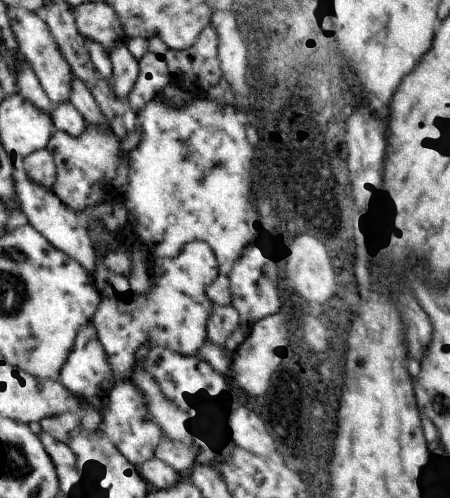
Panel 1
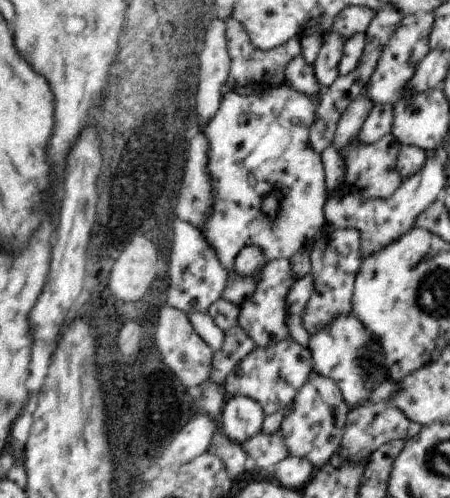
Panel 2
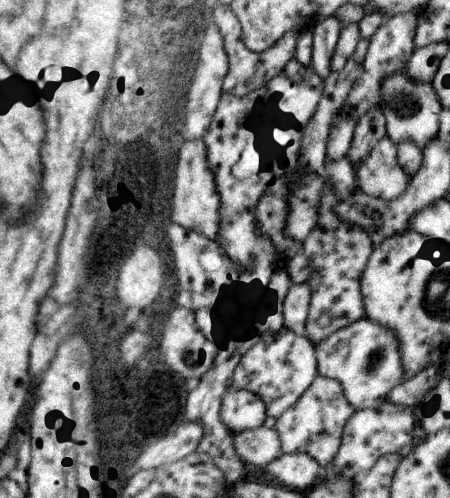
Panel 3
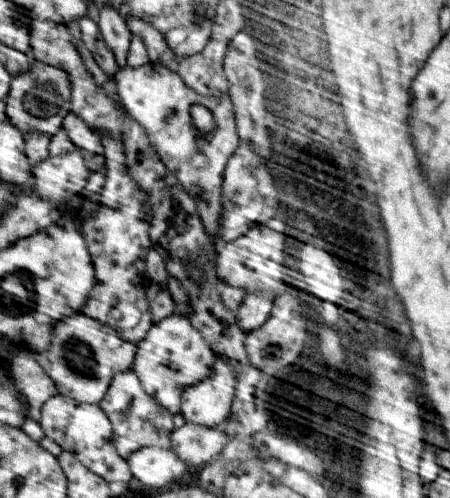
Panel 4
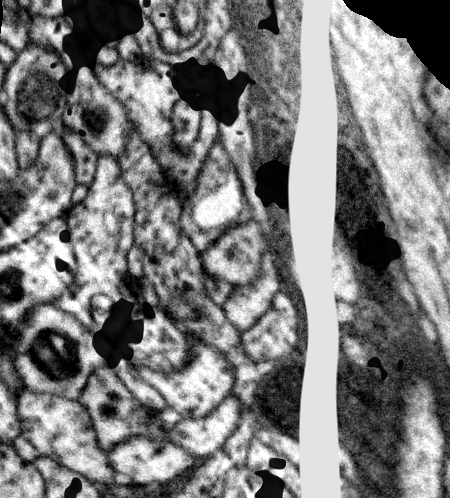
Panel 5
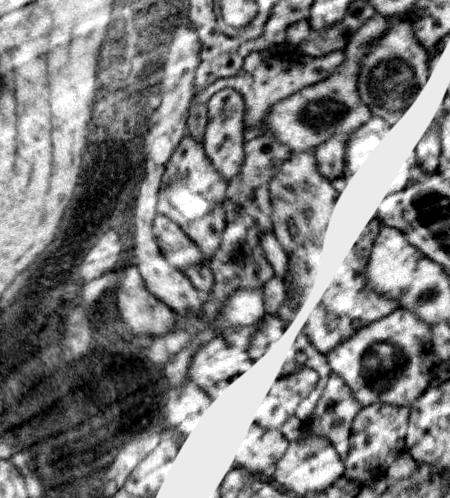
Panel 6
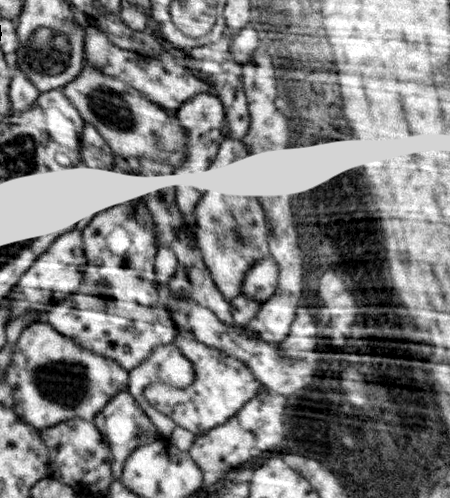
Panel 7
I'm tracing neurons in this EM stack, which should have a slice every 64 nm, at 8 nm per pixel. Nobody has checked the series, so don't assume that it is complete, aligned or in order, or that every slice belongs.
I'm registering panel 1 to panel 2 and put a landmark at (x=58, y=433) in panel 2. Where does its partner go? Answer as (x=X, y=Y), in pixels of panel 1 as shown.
(x=391, y=433)

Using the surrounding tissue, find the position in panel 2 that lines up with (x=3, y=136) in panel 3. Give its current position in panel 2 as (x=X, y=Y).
(x=5, y=134)

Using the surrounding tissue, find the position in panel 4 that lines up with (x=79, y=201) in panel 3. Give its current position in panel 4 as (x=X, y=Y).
(x=373, y=201)

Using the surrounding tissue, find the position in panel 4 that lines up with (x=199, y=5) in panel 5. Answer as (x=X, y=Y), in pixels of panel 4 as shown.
(x=211, y=7)

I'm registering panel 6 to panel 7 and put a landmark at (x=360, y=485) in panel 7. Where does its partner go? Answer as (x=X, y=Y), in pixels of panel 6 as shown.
(x=91, y=461)

